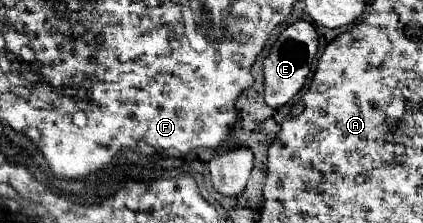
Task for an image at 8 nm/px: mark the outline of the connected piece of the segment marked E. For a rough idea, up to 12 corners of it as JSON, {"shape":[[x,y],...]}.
{"shape":[[299,20],[263,66],[264,99],[281,108],[305,86],[315,26]]}

